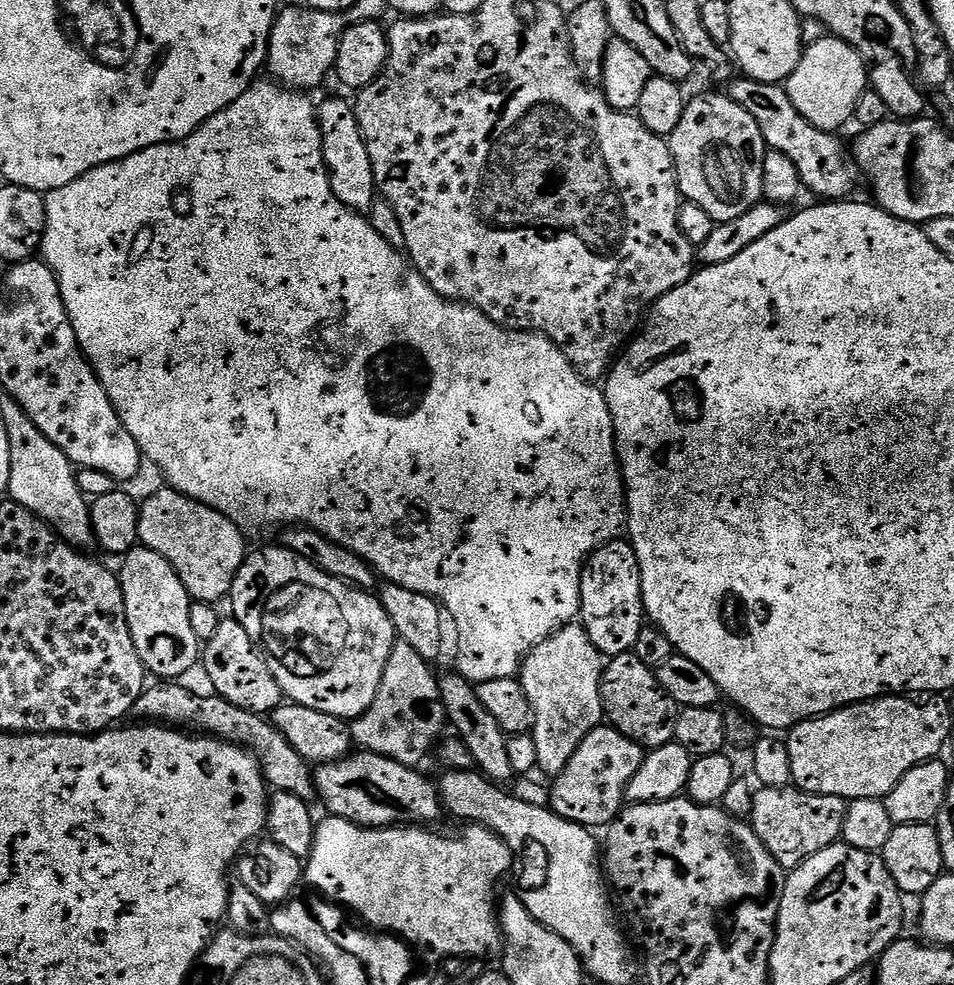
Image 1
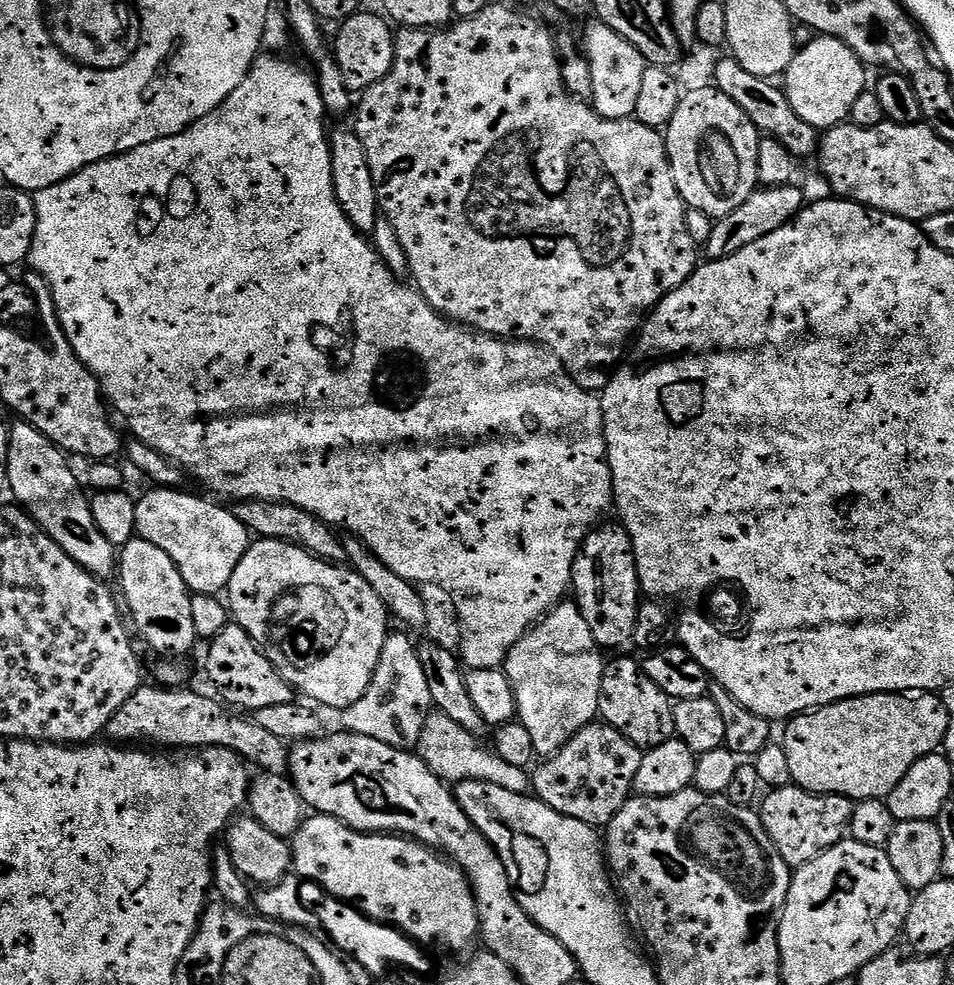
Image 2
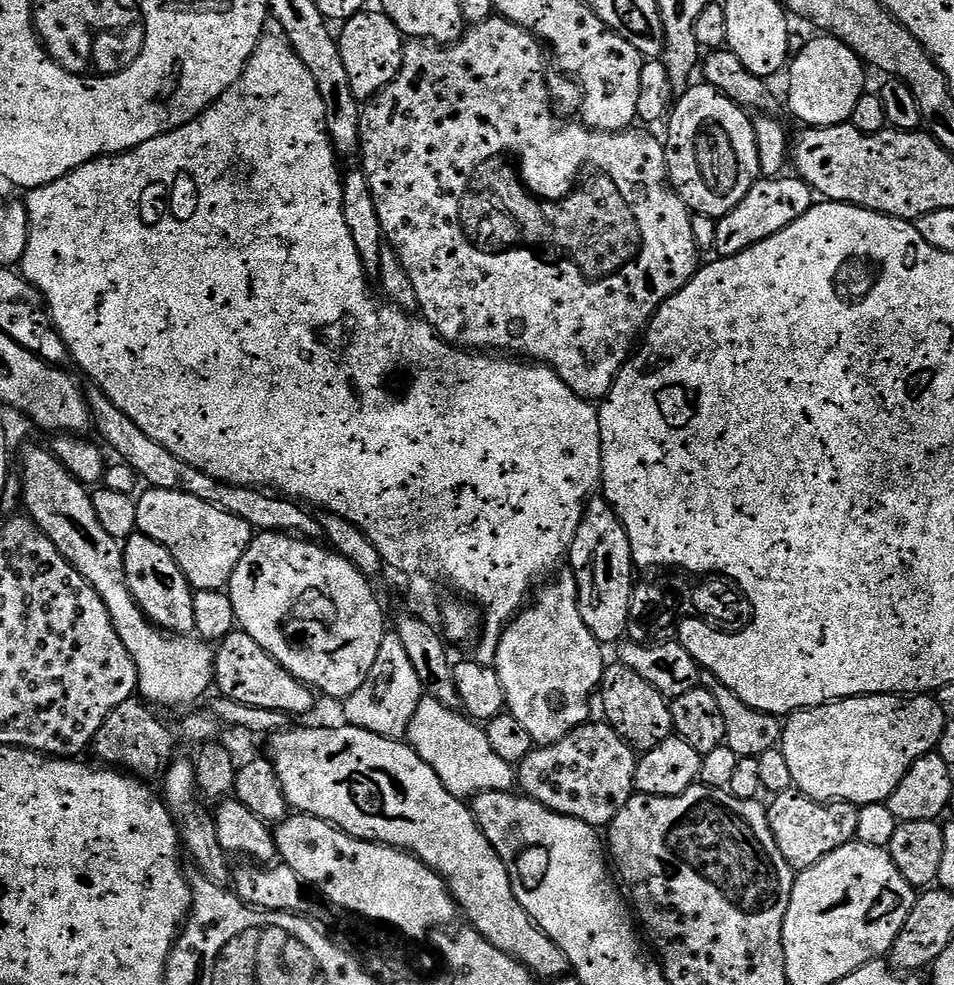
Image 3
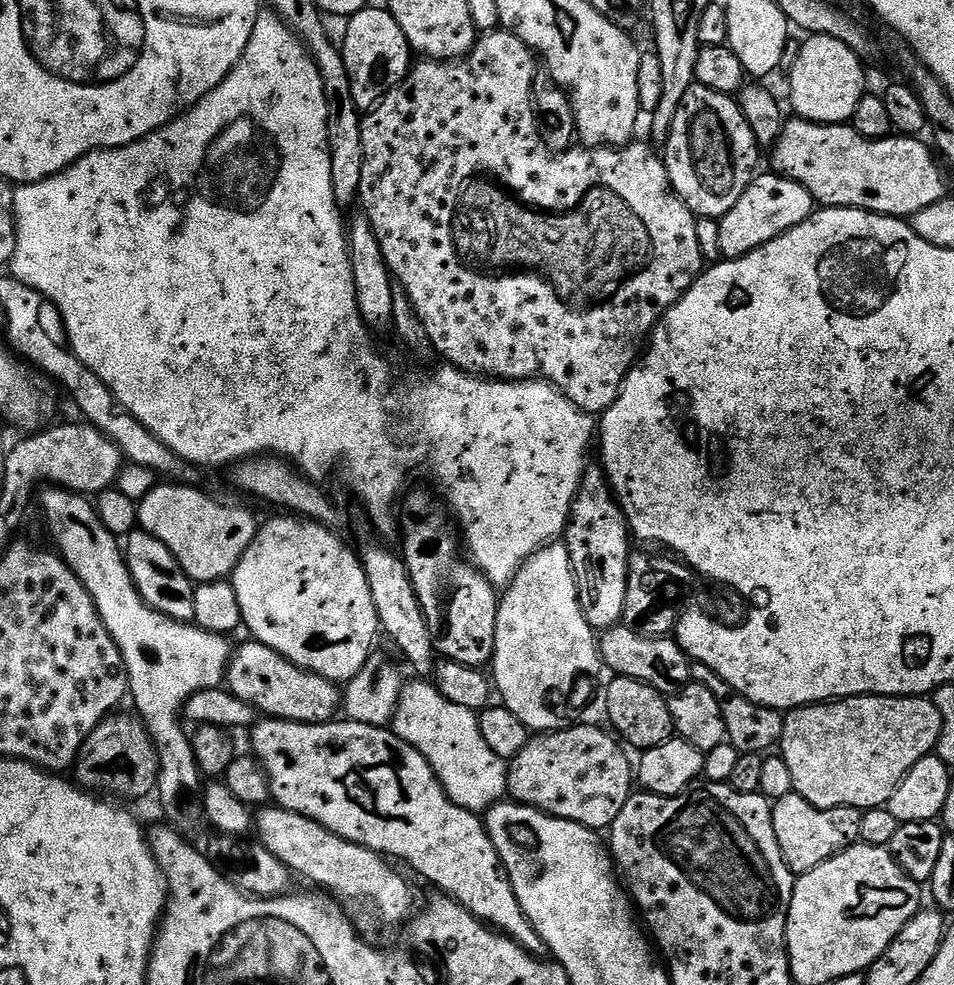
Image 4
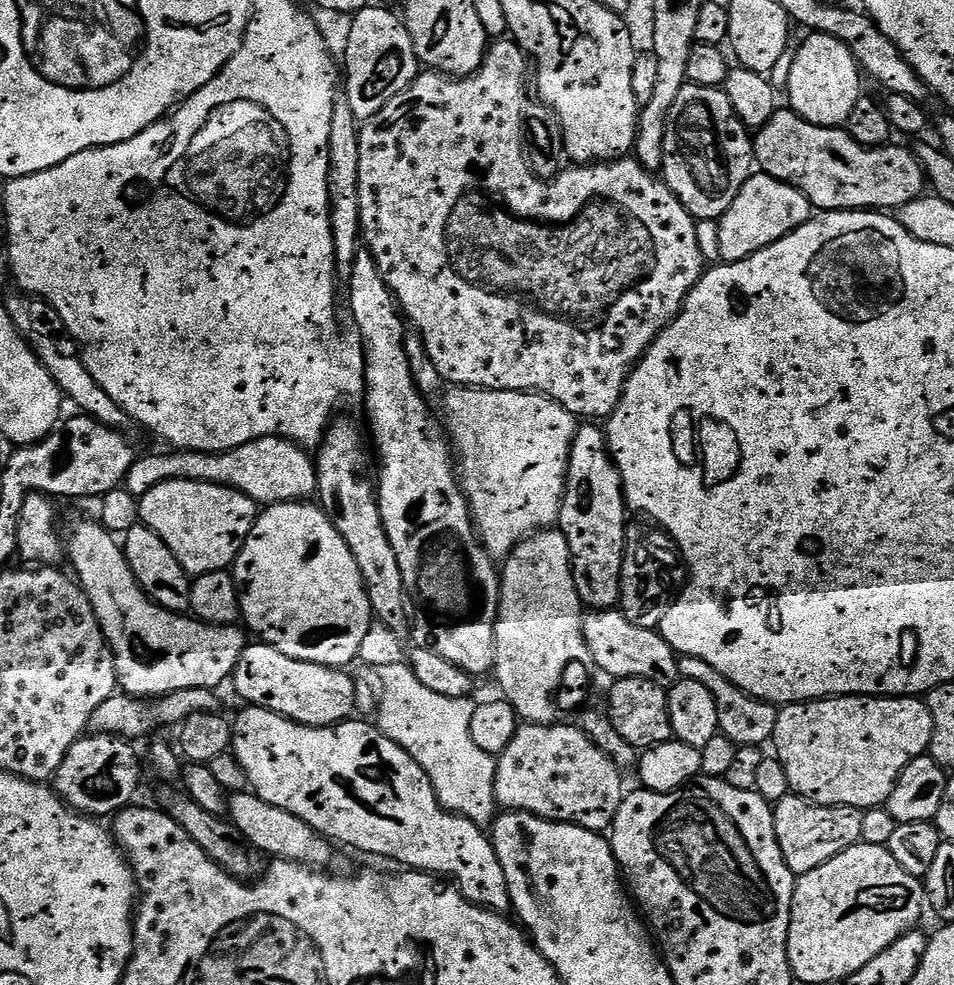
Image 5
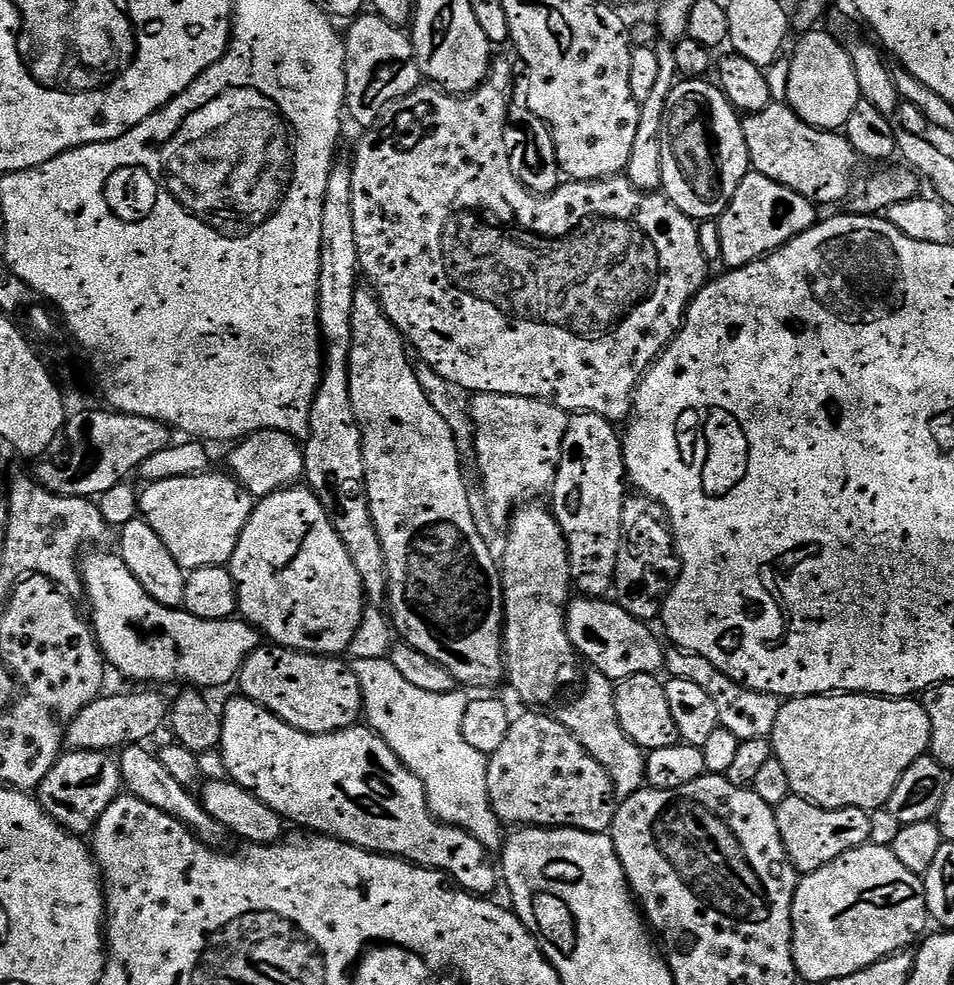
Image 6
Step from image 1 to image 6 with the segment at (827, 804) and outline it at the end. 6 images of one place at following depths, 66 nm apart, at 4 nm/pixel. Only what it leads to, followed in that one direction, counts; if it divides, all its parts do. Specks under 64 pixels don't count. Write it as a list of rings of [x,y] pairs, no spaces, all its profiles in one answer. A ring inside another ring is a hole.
[[[791,795],[775,805],[774,811],[782,846],[788,860],[800,874],[817,872],[822,866],[834,862],[834,858],[842,858],[842,854],[861,848],[870,841],[872,818],[863,808],[823,808],[800,796]]]

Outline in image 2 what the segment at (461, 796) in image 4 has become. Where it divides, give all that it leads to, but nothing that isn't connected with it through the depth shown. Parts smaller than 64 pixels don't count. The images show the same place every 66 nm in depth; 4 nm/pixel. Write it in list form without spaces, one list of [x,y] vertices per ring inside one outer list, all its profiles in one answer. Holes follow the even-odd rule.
[[[439,714],[429,716],[422,730],[422,738],[418,745],[418,755],[426,762],[426,766],[438,779],[451,782],[453,785],[464,780],[478,782],[494,782],[494,786],[503,786],[506,790],[514,790],[525,794],[532,792],[532,778],[525,769],[510,766],[510,762],[502,762],[491,747],[483,748],[481,741],[471,736],[458,722],[450,722],[450,718]]]

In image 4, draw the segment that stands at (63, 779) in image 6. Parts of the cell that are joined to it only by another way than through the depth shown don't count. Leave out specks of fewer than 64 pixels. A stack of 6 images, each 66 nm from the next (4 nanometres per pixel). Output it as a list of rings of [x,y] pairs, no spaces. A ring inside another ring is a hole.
[[[112,714],[105,718],[80,747],[74,765],[75,783],[93,794],[115,798],[120,802],[140,800],[148,795],[151,797],[156,790],[156,775],[160,769],[152,733],[143,719],[135,715],[116,715],[120,714]]]

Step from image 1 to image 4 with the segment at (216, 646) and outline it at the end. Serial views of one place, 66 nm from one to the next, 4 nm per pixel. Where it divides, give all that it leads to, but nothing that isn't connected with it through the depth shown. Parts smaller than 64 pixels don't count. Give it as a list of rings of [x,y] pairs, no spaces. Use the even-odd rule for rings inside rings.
[[[247,643],[241,648],[237,647],[228,661],[227,691],[242,698],[242,702],[246,702],[256,709],[257,713],[268,718],[314,724],[331,721],[337,715],[342,704],[342,692],[333,681],[316,676],[312,672],[305,672],[265,644]]]

